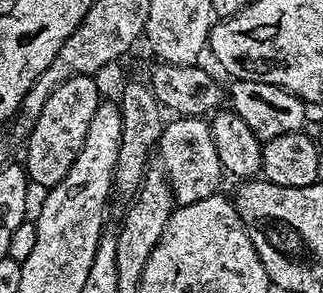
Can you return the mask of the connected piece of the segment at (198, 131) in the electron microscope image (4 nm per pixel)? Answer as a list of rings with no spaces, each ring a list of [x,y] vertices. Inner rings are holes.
[[[174,116],[163,125],[162,135],[156,144],[157,157],[162,157],[160,169],[170,181],[174,200],[178,206],[196,204],[196,200],[208,200],[208,196],[219,193],[218,186],[224,179],[224,171],[220,164],[220,156],[216,156],[216,140],[212,140],[209,121],[202,116]]]

